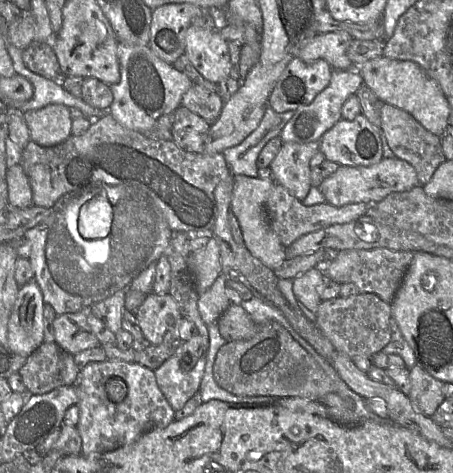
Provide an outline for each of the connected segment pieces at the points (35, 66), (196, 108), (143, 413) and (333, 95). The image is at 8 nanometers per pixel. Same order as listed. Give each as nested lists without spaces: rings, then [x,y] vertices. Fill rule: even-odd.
[[[33,41],[23,50],[22,59],[28,69],[46,79],[61,81],[65,77],[51,41]]]
[[[193,83],[183,95],[181,106],[186,107],[212,125],[220,116],[224,102],[219,93]]]
[[[106,359],[90,362],[80,369],[75,381],[80,416],[76,425],[82,439],[80,455],[103,453],[130,444],[146,432],[164,428],[174,421],[175,411],[159,389],[154,371],[136,362]],[[111,377],[120,377],[128,386],[128,394],[120,403],[109,400],[105,390]]]
[[[333,69],[329,85],[310,104],[298,108],[284,126],[279,135],[283,143],[307,144],[320,141],[321,137],[342,119],[342,106],[347,98],[355,95],[363,84],[363,78],[356,69]]]

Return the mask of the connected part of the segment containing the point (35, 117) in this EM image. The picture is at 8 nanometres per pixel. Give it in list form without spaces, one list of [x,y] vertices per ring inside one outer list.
[[[49,104],[24,113],[30,140],[42,147],[53,147],[71,134],[72,117],[69,108],[62,104]]]

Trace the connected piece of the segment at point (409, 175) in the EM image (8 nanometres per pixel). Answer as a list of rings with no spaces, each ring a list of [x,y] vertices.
[[[383,158],[378,163],[367,167],[339,166],[330,176],[318,186],[326,202],[342,207],[349,204],[366,203],[374,205],[394,192],[408,191],[419,185],[416,170],[404,160]]]

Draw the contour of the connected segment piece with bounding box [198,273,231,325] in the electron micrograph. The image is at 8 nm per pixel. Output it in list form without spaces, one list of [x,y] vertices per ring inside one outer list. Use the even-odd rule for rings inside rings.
[[[221,273],[213,285],[199,297],[198,310],[206,325],[218,323],[219,317],[231,305],[225,291],[227,281]]]

